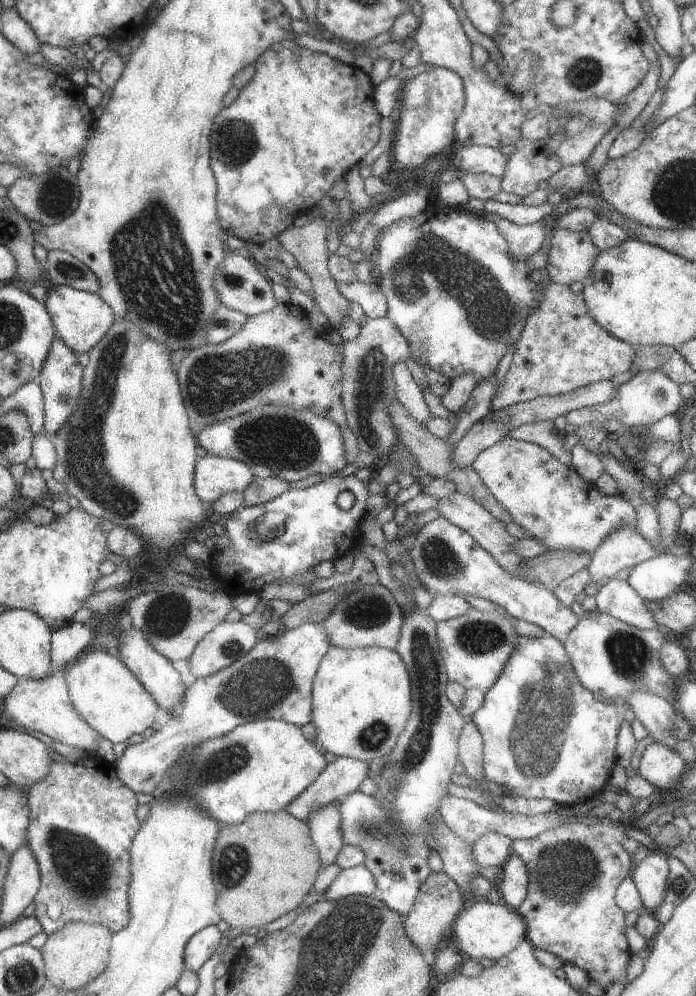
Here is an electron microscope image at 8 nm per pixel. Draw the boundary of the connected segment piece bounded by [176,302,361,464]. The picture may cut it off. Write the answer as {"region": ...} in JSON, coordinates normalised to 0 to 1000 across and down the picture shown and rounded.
{"region":[[[402,304],[388,313],[356,318],[353,325],[333,339],[305,346],[295,345],[272,351],[253,369],[261,404],[267,408],[273,430],[279,437],[287,436],[296,428],[353,416],[379,406],[402,406],[420,410],[445,410],[454,416],[471,418],[489,428],[494,445],[497,464],[511,464],[519,450],[509,434],[503,432],[491,404],[491,354],[463,337],[464,332],[451,331],[443,322],[443,313],[420,304]]]}

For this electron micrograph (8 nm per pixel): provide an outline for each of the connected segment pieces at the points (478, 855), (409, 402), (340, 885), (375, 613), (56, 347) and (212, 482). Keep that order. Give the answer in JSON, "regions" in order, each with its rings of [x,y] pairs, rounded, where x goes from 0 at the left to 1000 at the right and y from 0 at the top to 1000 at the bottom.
{"regions":[[[[701,835],[693,841],[687,841],[678,848],[678,863],[690,871],[701,869],[721,871],[727,863],[734,859],[733,849],[736,849],[736,841]]],[[[578,359],[566,365],[563,380],[569,386],[569,398],[578,408],[583,410],[583,414],[612,429],[612,424],[618,422],[621,417],[609,403],[606,390],[601,388],[601,384],[595,382],[592,374],[583,367],[583,359]]],[[[514,868],[491,873],[460,900],[460,905],[481,905],[499,900],[533,900],[540,884],[526,869]]],[[[549,586],[509,587],[497,594],[463,622],[466,633],[471,635],[471,647],[494,653],[509,651],[552,650],[568,653],[572,639],[578,633],[578,611],[566,600],[566,596]]],[[[78,337],[75,349],[69,353],[69,359],[63,363],[63,369],[57,371],[57,378],[52,384],[57,387],[59,397],[63,403],[62,427],[63,434],[69,436],[69,440],[76,442],[83,436],[83,432],[89,430],[89,426],[95,426],[95,422],[103,418],[103,414],[109,412],[115,394],[118,394],[118,377],[119,369],[112,364],[114,355],[98,349],[83,337]]],[[[297,456],[282,464],[279,494],[290,504],[303,505],[328,494],[351,495],[365,479],[351,464]]]]}

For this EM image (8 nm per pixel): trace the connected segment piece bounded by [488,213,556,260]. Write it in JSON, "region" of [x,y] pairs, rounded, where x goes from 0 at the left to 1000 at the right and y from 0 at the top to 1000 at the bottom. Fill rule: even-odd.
{"region":[[[701,214],[701,222],[710,223],[716,233],[727,239],[730,255],[739,261],[756,261],[773,253],[784,240],[789,227],[797,227],[797,220],[799,217],[789,221],[779,219],[764,225],[743,226],[713,214]]]}

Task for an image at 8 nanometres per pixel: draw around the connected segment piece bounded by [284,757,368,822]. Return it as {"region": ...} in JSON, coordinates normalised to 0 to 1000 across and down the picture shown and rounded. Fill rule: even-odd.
{"region":[[[486,760],[471,766],[463,777],[435,793],[408,815],[443,825],[448,813],[468,811],[511,794],[523,781],[529,780],[529,764],[506,760]]]}

